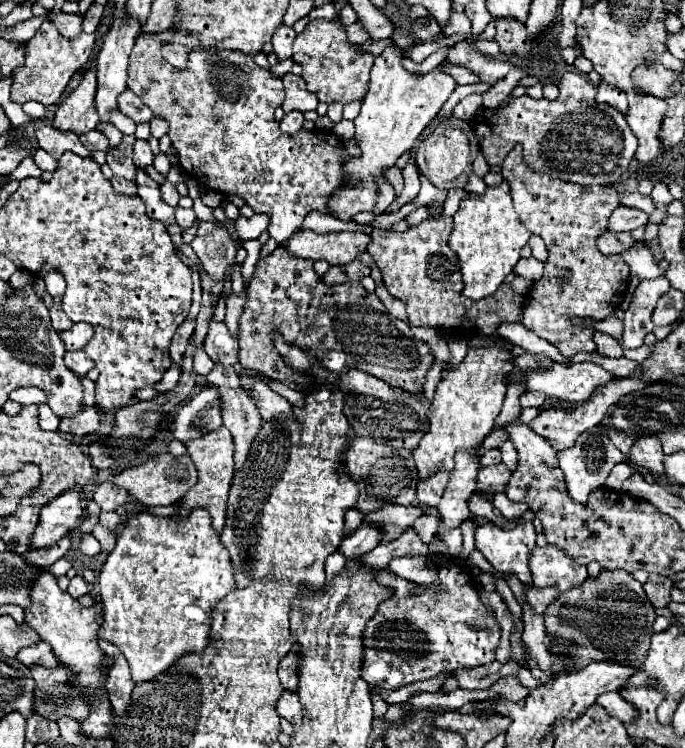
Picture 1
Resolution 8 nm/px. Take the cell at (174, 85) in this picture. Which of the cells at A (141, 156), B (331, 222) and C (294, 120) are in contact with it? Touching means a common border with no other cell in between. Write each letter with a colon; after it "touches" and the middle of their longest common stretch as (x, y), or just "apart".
A: apart
B: touches (310, 212)
C: touches (286, 132)

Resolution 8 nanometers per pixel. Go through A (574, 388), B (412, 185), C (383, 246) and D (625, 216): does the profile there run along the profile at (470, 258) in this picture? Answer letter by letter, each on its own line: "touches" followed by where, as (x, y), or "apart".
A: apart
B: apart
C: touches (461, 271)
D: apart

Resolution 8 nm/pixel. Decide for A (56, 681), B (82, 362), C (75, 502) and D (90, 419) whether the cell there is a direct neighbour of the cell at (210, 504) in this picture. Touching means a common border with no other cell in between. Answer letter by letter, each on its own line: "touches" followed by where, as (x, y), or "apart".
A: apart
B: apart
C: apart
D: apart

